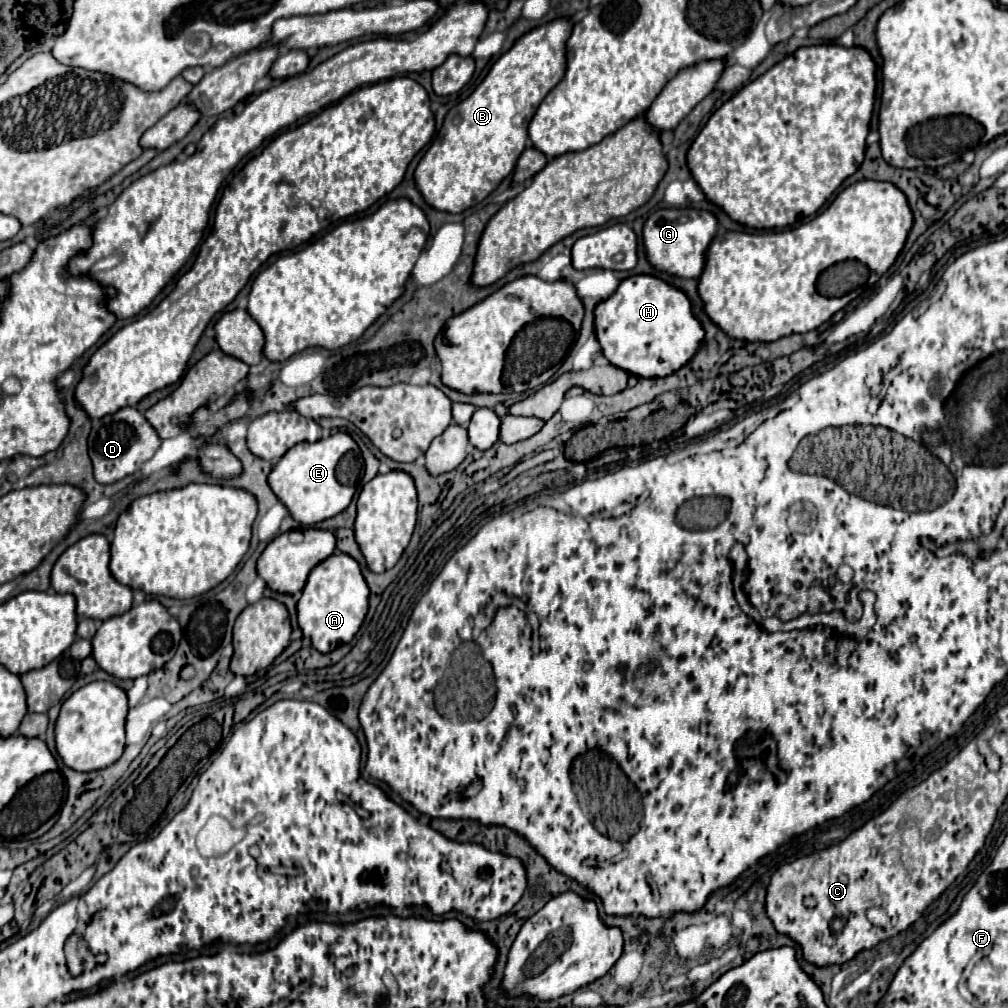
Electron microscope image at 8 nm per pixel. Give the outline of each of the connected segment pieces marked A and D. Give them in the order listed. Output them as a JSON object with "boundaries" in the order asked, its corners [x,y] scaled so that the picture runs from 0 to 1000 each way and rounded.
{"boundaries":[[[[327,551],[310,564],[294,600],[296,620],[302,632],[306,632],[310,642],[317,648],[327,648],[333,642],[347,638],[365,608],[365,590],[367,584],[357,568],[357,561],[347,551]]],[[[123,404],[113,412],[105,412],[91,418],[87,449],[93,461],[93,473],[101,481],[115,479],[125,471],[135,469],[141,463],[141,459],[151,455],[157,443],[159,434],[155,434],[155,428],[151,426],[151,422],[147,422],[147,418],[143,418],[143,412],[135,404]]]]}

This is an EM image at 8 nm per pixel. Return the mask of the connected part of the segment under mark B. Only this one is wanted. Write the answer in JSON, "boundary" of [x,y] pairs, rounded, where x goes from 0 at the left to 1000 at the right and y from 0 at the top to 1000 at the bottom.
{"boundary":[[[552,19],[518,35],[484,70],[470,92],[448,106],[427,148],[417,158],[411,180],[421,199],[433,209],[458,211],[482,197],[504,176],[524,138],[524,122],[538,98],[562,70],[562,41],[567,25]]]}

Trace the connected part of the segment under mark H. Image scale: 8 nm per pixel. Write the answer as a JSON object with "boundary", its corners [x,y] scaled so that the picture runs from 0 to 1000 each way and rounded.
{"boundary":[[[647,273],[623,275],[603,297],[595,299],[589,307],[589,326],[599,354],[631,374],[667,372],[687,356],[698,336],[683,295]]]}

